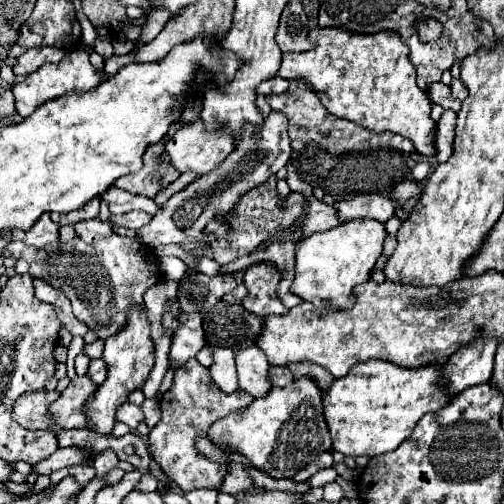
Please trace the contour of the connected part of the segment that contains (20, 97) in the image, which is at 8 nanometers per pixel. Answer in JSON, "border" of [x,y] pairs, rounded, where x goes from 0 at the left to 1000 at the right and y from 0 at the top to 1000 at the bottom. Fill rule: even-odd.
{"border":[[[163,97],[143,101],[139,109],[131,109],[119,125],[103,125],[103,129],[83,129],[71,145],[56,149],[44,165],[28,169],[28,192],[32,192],[32,220],[40,232],[56,232],[60,224],[67,224],[71,212],[79,212],[91,200],[103,200],[127,185],[139,181],[171,181],[171,177],[187,177],[206,153],[206,141],[190,141],[183,133],[183,125],[175,121],[175,105]]]}

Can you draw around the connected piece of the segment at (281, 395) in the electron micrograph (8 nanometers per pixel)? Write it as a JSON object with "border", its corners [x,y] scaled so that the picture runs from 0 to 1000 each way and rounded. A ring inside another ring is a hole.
{"border":[[[595,748],[560,772],[540,768],[528,792],[504,792],[492,812],[429,835],[413,867],[421,879],[456,883],[488,903],[512,931],[544,950],[579,950],[587,935],[659,887],[639,815],[639,776],[619,748]]]}

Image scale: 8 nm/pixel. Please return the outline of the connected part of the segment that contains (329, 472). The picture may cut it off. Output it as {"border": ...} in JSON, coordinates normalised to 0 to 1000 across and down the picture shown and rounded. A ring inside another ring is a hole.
{"border":[[[655,927],[655,931],[635,931],[619,950],[611,950],[611,958],[619,962],[619,966],[643,966],[647,958],[655,958],[655,954],[667,954],[667,946],[671,946],[671,938]]]}

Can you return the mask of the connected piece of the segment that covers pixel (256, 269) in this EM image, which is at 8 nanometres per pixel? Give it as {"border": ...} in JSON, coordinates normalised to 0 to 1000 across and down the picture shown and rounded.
{"border":[[[512,522],[484,538],[484,565],[492,585],[480,605],[516,629],[567,625],[571,609],[548,589],[548,569],[556,562],[556,538],[536,522]]]}

